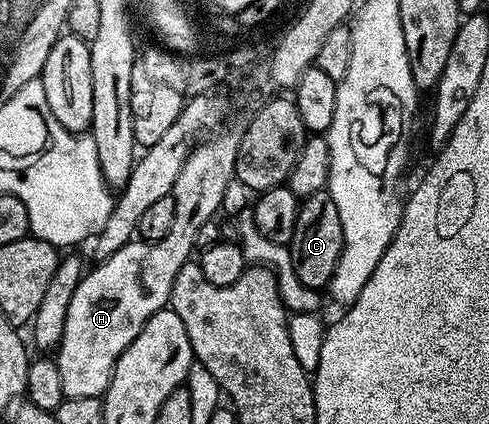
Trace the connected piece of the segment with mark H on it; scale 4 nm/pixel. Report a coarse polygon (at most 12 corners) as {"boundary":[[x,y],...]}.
{"boundary":[[239,136],[199,142],[158,243],[83,274],[56,349],[67,399],[105,396],[235,182]]}

